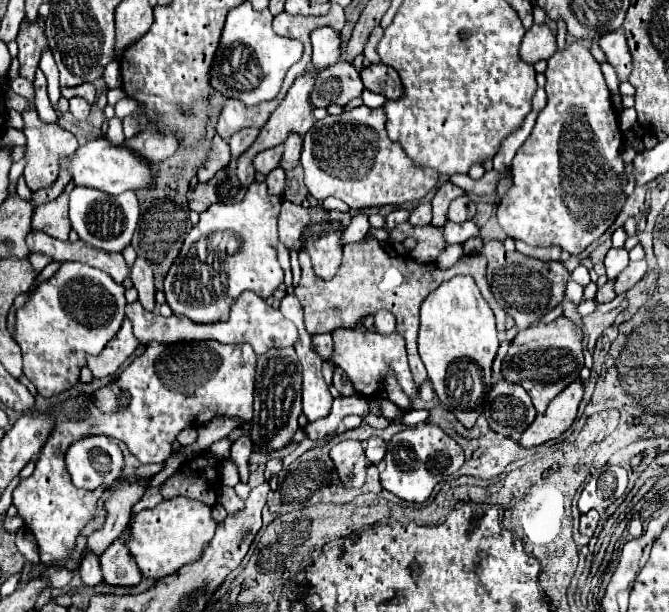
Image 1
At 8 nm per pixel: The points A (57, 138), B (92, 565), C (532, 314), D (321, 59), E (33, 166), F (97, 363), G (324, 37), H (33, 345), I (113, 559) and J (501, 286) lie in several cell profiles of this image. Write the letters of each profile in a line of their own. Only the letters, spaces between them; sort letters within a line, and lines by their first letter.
A E
B
C J
D G
F
H
I

